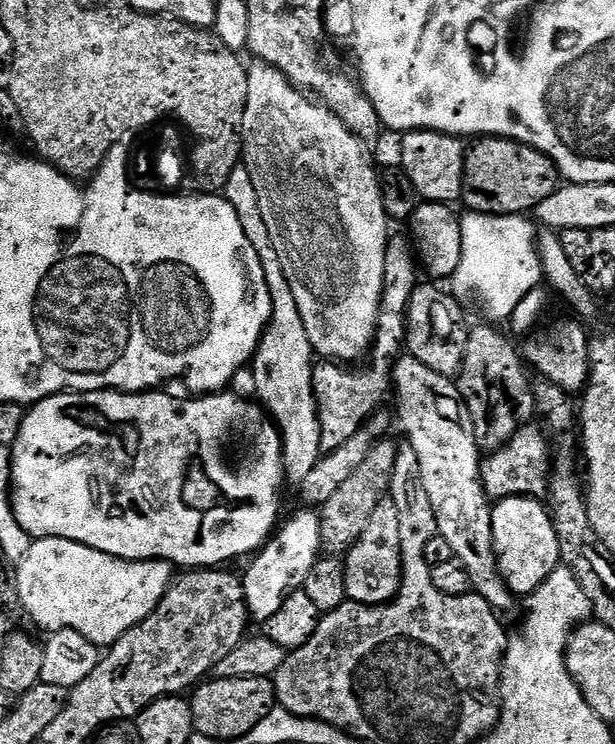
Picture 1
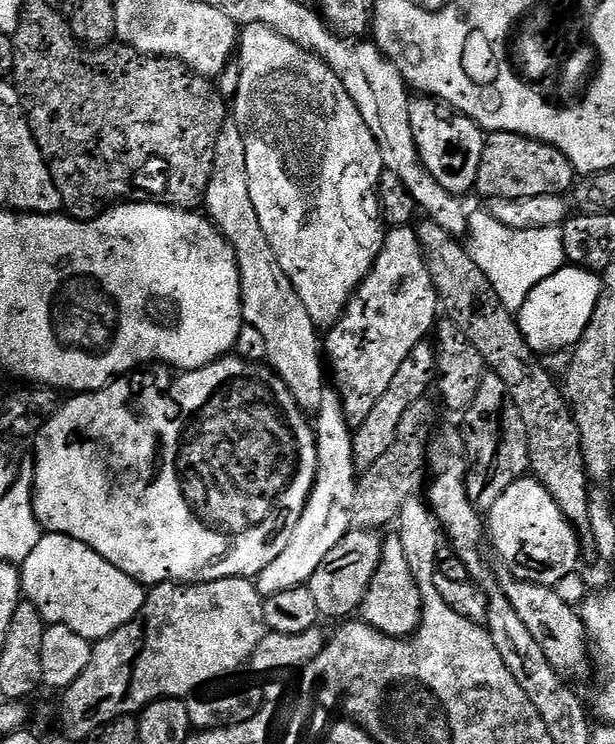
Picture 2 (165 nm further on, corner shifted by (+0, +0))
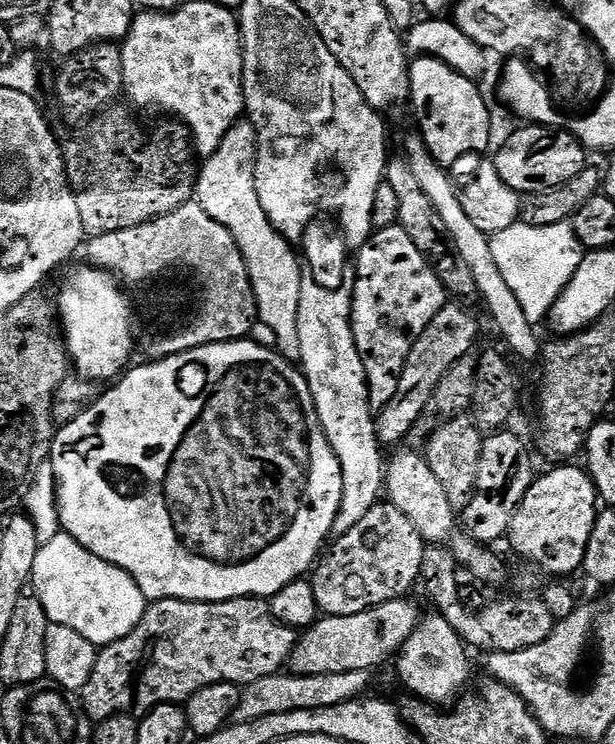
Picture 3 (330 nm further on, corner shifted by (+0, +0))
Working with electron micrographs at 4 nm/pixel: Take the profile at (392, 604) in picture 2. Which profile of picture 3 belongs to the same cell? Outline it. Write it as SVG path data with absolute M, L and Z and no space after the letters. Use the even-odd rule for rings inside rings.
M435 610L429 613L416 625L414 634L406 638L395 657L394 665L401 682L412 691L413 697L433 706L451 705L467 689L464 687L472 676L472 664L468 661L470 649L454 626L446 622L446 618L442 618Z

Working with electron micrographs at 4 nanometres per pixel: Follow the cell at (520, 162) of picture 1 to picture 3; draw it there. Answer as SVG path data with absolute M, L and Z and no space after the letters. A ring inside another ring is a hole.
M534 123L520 127L524 128L510 133L508 141L494 155L494 163L502 182L506 182L506 186L515 192L531 194L562 186L562 182L570 182L570 178L582 174L582 170L589 167L589 153L567 127L550 128Z

